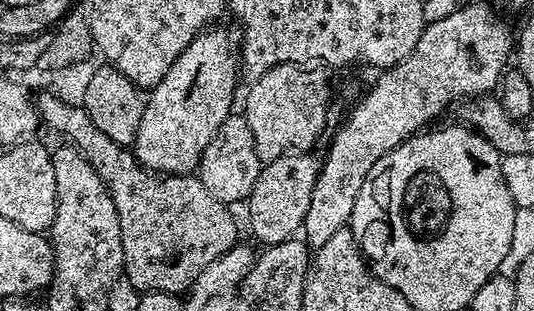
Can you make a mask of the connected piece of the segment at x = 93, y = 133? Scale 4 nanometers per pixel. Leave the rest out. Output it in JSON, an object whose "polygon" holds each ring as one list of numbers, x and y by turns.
{"polygon":[[49,90,43,91,43,96,37,97,36,105,38,115,43,125,52,131,59,132,63,141,69,142,77,148,82,156,89,161,92,170,100,174,112,202,116,206,116,214,120,218,120,238,122,239,122,262,124,265,125,279,130,279,134,288,139,288,139,293,172,292,182,294,189,290,200,278,204,266,216,262,220,254,239,243,238,224,234,221,231,209,224,202,212,198,208,190,198,181,197,175,172,176,161,172,151,172,135,158,129,147,112,142,100,126,92,122,85,107,81,103,69,104,62,100,58,94]]}

